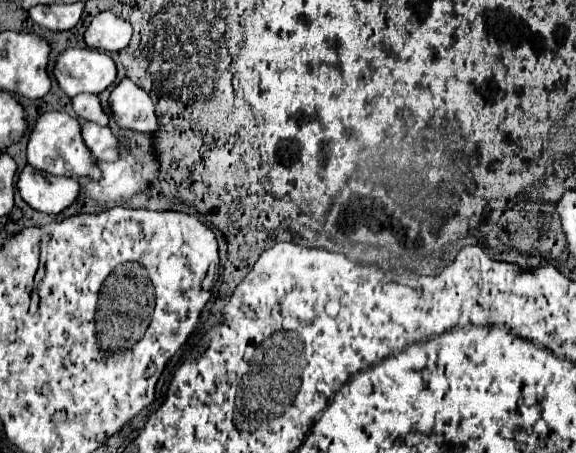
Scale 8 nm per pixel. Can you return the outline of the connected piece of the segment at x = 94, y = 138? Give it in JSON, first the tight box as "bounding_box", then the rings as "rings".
{"bounding_box":[81,122,117,162],"rings":[[[85,122],[81,128],[81,134],[93,158],[97,158],[99,162],[117,160],[117,138],[111,134],[109,128],[97,126],[93,122]]]}

